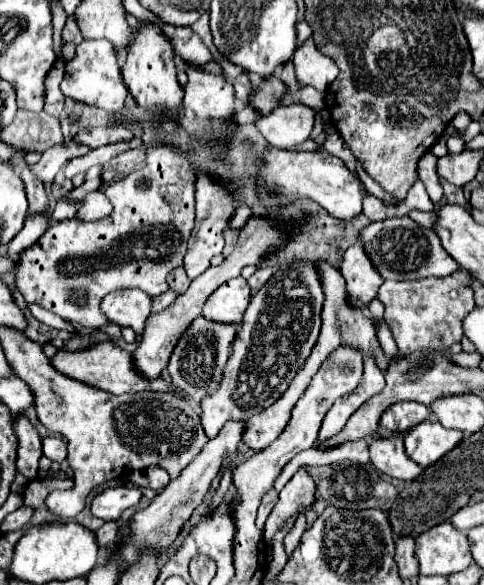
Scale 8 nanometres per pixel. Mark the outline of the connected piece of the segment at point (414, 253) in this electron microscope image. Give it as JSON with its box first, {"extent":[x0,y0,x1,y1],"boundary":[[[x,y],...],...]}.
{"extent":[360,217,460,281],"boundary":[[[394,217],[380,223],[370,223],[362,231],[360,241],[364,243],[366,253],[384,279],[406,281],[424,277],[446,277],[460,269],[460,265],[442,249],[438,235],[432,229],[418,225],[410,217]]]}

